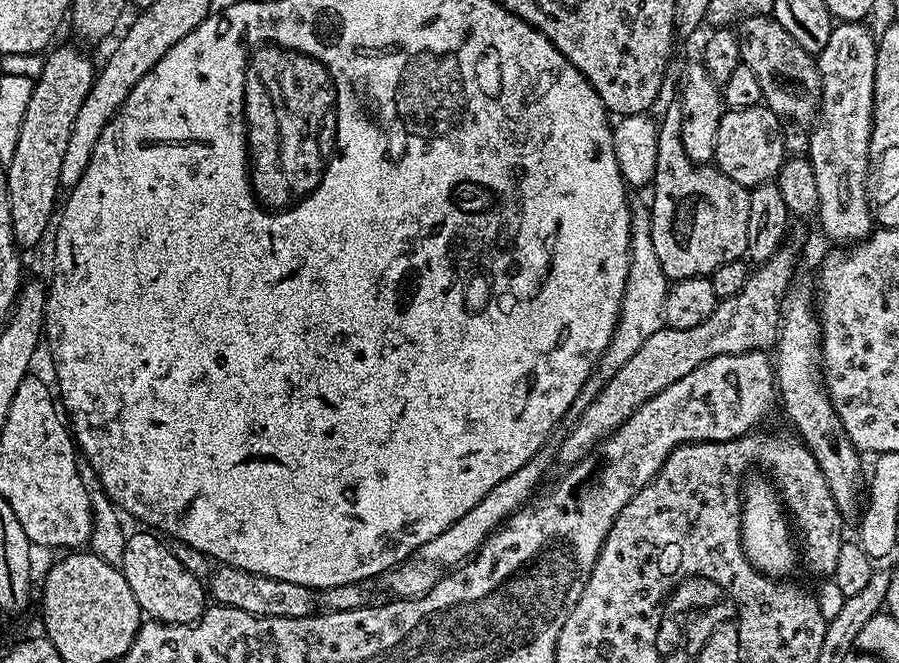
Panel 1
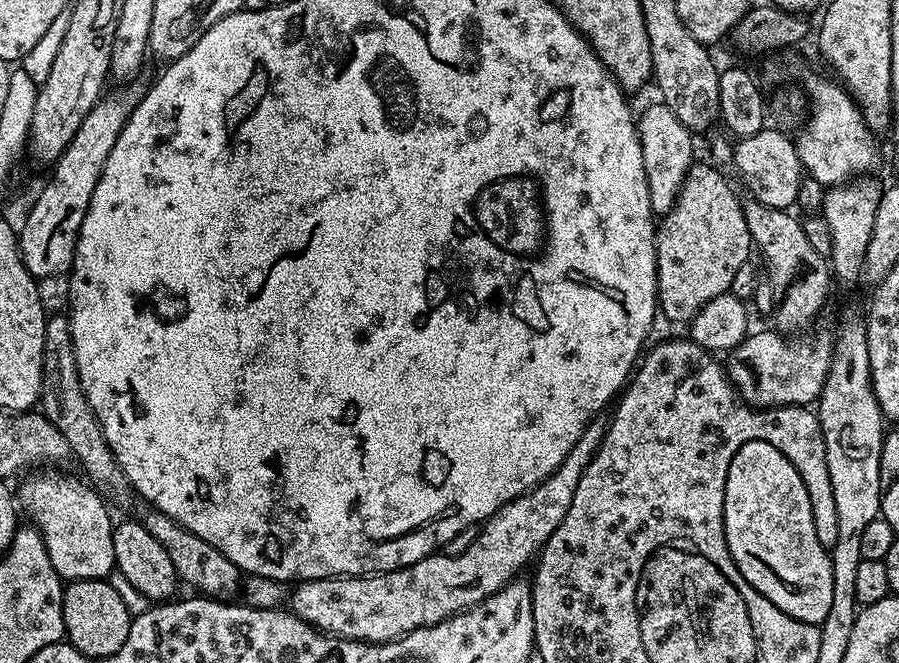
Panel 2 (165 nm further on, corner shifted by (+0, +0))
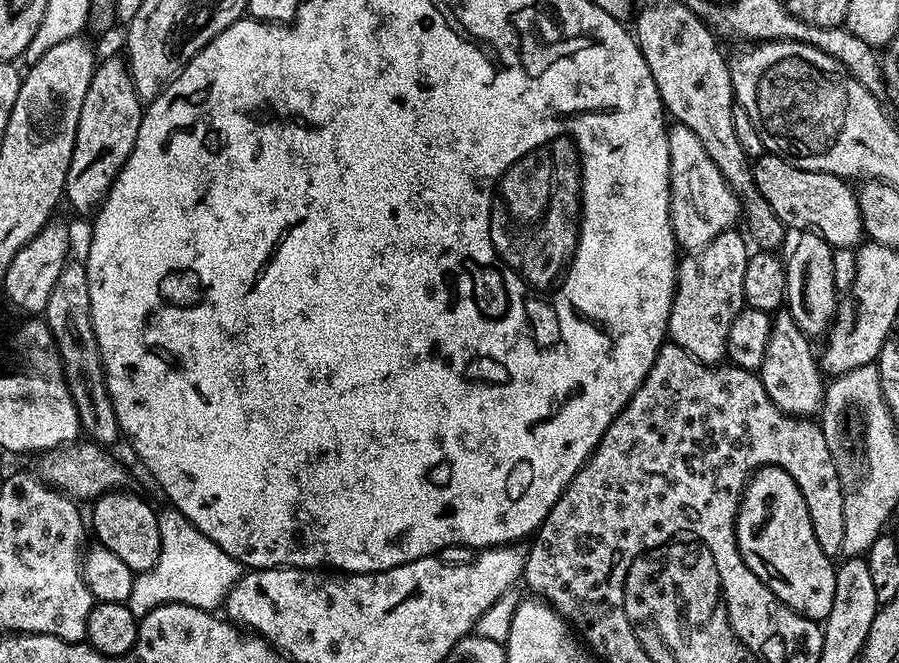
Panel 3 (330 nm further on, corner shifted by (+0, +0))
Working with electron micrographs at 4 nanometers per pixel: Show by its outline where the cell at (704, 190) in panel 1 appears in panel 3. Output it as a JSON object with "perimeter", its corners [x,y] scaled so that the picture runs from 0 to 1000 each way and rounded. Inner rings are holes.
{"perimeter":[[[811,347],[799,353],[799,359],[791,362],[779,379],[764,382],[752,406],[752,442],[745,462],[742,511],[759,522],[759,528],[782,549],[796,552],[809,538],[812,492],[816,492],[816,480],[821,480],[830,462],[826,427],[834,368],[821,351]]]}

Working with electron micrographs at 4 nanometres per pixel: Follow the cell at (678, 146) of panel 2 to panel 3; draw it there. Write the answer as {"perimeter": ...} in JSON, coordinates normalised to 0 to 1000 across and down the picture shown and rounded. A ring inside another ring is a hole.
{"perimeter":[[[749,186],[743,195],[745,214],[745,329],[752,367],[762,382],[776,380],[799,353],[818,345],[825,326],[823,302],[812,287],[808,268],[776,214],[776,202],[761,187]]]}

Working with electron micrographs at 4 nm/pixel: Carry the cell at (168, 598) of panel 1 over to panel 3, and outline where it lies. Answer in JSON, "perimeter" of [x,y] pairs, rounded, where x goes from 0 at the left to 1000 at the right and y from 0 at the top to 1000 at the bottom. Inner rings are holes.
{"perimeter":[[[143,739],[120,742],[116,748],[108,748],[100,778],[100,796],[107,801],[112,822],[121,827],[149,866],[167,860],[171,848],[176,848],[178,834],[178,780],[175,768],[169,768],[156,748],[150,748]]]}

